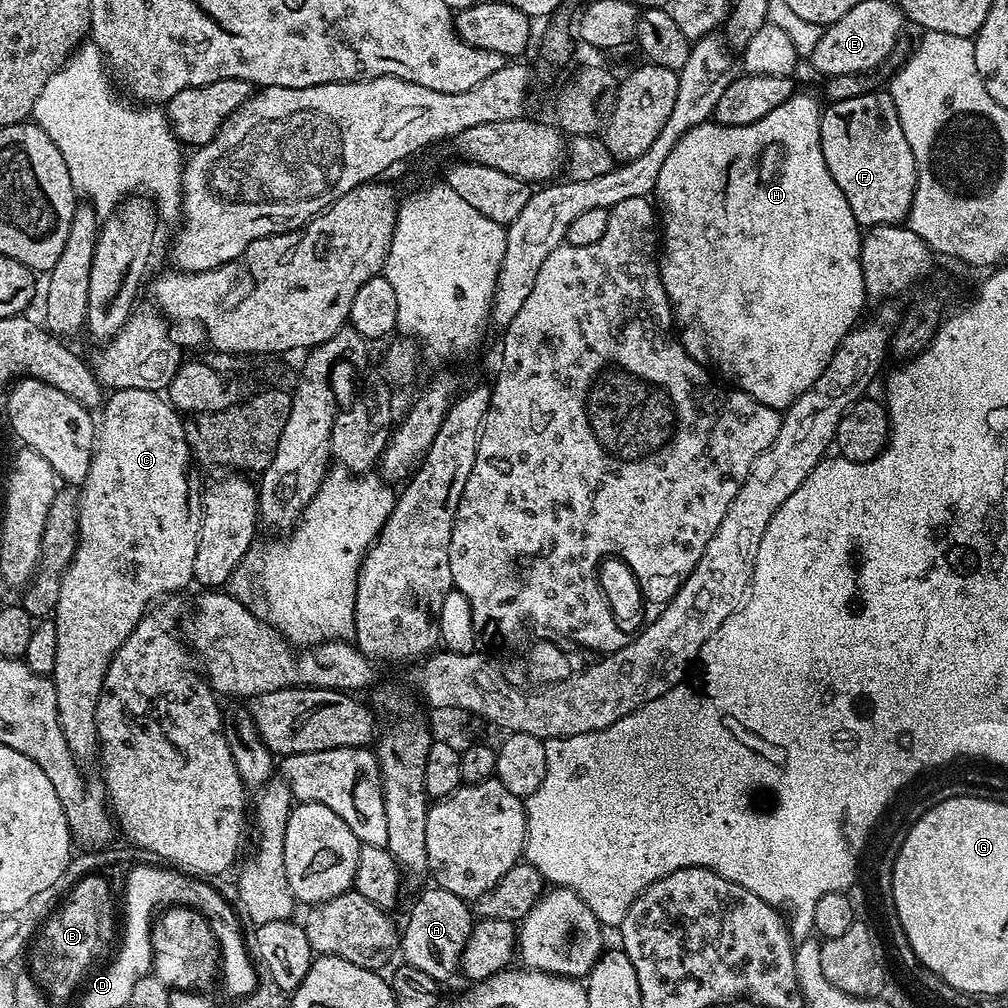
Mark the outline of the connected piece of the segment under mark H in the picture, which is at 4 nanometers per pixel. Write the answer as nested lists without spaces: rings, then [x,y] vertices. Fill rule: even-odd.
[[[794,94],[789,100],[782,102],[782,106],[774,106],[774,110],[766,114],[766,118],[750,122],[750,126],[726,126],[709,122],[694,126],[686,134],[682,134],[662,165],[654,193],[658,216],[662,221],[662,251],[658,256],[660,277],[668,301],[672,303],[680,345],[684,347],[686,354],[690,354],[690,358],[694,358],[694,362],[704,365],[721,381],[750,394],[750,398],[762,402],[762,406],[777,410],[788,408],[803,392],[810,390],[814,382],[818,382],[818,374],[822,374],[822,370],[830,366],[830,358],[834,358],[834,350],[838,350],[842,338],[846,338],[846,334],[857,327],[861,319],[860,311],[864,308],[864,300],[866,301],[860,261],[862,226],[854,218],[850,202],[846,202],[846,194],[838,190],[838,182],[834,182],[826,166],[826,158],[822,158],[822,104],[812,96],[800,95]]]

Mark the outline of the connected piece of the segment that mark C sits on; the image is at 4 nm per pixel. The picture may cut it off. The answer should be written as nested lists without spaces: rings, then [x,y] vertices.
[[[133,388],[115,389],[103,401],[103,410],[104,417],[98,420],[96,451],[78,492],[76,553],[64,572],[54,613],[57,657],[50,679],[58,698],[58,726],[62,726],[66,746],[80,762],[91,756],[93,759],[98,752],[98,698],[112,656],[130,638],[149,608],[193,583],[202,511],[202,484],[196,481],[197,469],[181,413],[161,393]]]

